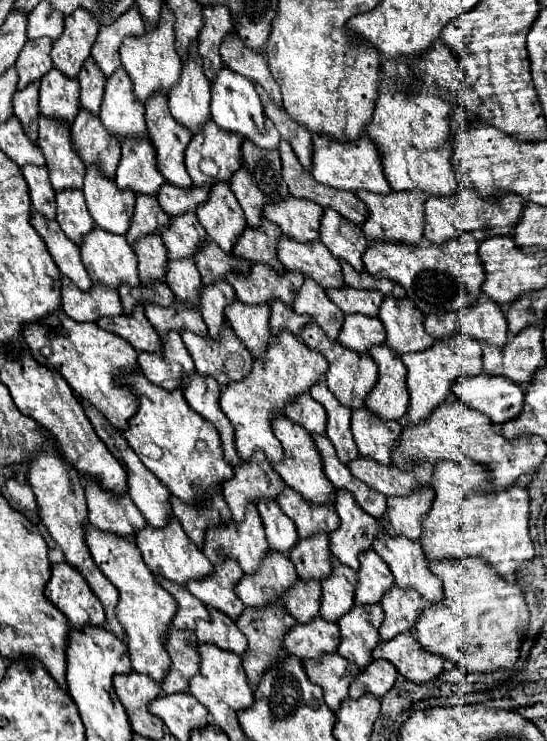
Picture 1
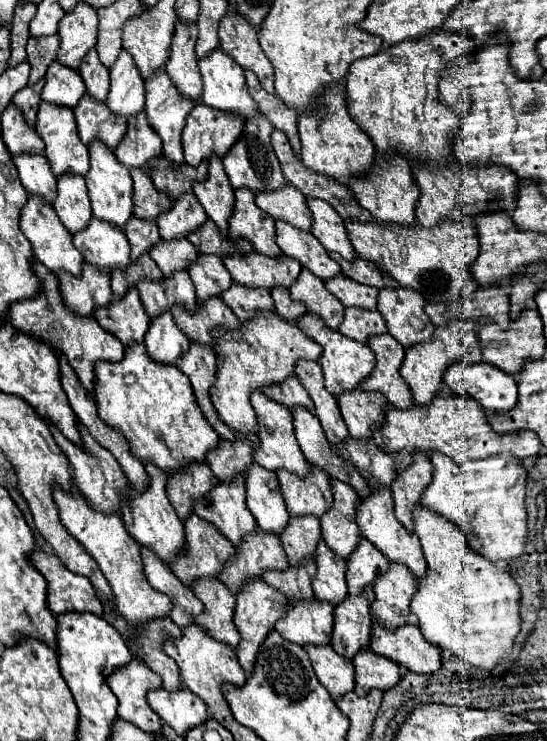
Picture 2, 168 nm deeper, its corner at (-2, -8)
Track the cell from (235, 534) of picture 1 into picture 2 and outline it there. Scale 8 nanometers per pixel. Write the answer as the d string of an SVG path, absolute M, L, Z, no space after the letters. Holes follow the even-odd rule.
M237 480L233 484L219 484L209 494L209 500L197 502L193 510L199 518L213 524L233 546L241 546L245 536L257 530L255 516L247 508L245 480Z

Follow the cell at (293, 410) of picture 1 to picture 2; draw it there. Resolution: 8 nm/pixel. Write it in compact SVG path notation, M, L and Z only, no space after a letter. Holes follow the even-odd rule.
M293 376L293 378L287 378L287 382L283 384L275 384L275 386L269 386L263 390L263 394L283 406L287 406L289 410L295 410L297 406L303 406L307 408L309 412L313 412L315 408L311 406L311 398L309 394L305 392L305 388L301 386L301 382Z

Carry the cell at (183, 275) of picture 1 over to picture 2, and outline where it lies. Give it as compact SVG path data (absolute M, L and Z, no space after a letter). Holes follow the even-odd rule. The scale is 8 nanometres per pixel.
M177 238L161 240L159 246L155 246L155 250L149 252L149 256L163 270L163 276L171 278L179 270L189 270L189 266L197 260L197 250L187 238Z

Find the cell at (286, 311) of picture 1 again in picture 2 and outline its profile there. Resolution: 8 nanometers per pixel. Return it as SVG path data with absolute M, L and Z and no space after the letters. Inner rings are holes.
M275 288L271 290L271 296L275 300L275 314L281 316L287 322L297 322L301 316L307 314L307 308L299 302L293 302L289 298L289 292L283 288Z

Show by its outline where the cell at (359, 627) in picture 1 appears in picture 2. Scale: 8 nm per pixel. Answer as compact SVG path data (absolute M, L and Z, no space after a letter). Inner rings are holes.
M373 590L365 592L367 596L347 596L341 604L335 606L335 626L331 646L337 654L353 660L357 652L369 648L371 640L371 602L375 600Z

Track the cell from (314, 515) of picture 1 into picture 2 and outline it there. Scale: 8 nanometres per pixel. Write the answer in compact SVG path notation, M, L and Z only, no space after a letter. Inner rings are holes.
M311 468L307 478L299 478L287 470L277 472L287 512L291 516L323 516L333 506L331 476L319 468Z

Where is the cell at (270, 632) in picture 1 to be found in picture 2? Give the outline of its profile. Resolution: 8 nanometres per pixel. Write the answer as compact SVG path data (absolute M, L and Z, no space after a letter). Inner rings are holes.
M251 580L251 582L247 582L247 586L241 590L241 594L237 598L237 606L235 606L235 626L237 626L239 634L241 634L241 642L235 648L235 652L237 652L239 664L247 672L247 676L253 674L257 652L259 652L261 644L265 642L267 634L273 630L275 622L279 618L283 618L283 616L287 616L287 598L279 590L271 588L263 580Z

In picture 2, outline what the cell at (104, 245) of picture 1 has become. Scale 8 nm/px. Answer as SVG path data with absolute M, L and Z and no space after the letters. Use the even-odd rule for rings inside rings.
M91 218L87 230L73 236L73 244L83 254L85 262L97 266L103 274L125 270L131 264L127 236L119 228L107 226L107 222L99 222L97 218Z

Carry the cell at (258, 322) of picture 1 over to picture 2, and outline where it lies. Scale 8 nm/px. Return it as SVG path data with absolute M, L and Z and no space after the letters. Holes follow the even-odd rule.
M233 284L229 290L223 292L223 302L233 310L241 324L253 320L259 312L271 312L273 302L269 290L249 290L239 284Z

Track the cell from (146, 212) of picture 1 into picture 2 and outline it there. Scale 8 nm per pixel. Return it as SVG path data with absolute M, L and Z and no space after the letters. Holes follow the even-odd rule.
M131 170L133 178L133 200L135 208L133 214L143 220L157 220L159 214L165 214L171 208L171 202L165 194L159 194L147 174L143 170Z

